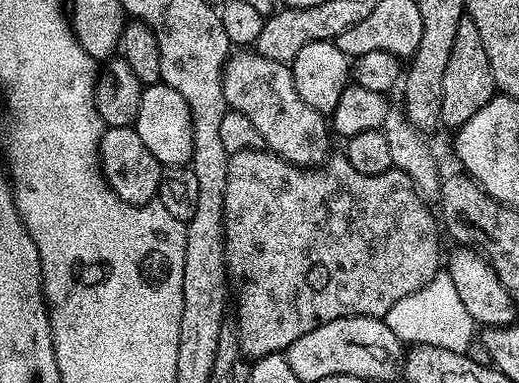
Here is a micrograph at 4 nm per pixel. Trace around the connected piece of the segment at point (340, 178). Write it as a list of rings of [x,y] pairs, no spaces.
[[[258,149],[256,151],[234,151],[230,154],[229,164],[227,165],[227,193],[223,197],[223,213],[225,214],[225,273],[228,282],[231,284],[231,291],[237,294],[237,324],[235,330],[237,332],[237,342],[241,344],[241,354],[250,360],[256,361],[262,359],[265,355],[275,355],[286,351],[292,343],[299,341],[299,337],[303,337],[303,333],[311,333],[311,329],[315,329],[319,325],[323,325],[327,321],[335,321],[336,319],[345,319],[349,315],[372,315],[374,317],[383,317],[391,309],[391,305],[395,305],[395,301],[399,301],[402,297],[407,297],[407,293],[415,293],[415,289],[423,289],[423,285],[427,285],[427,281],[431,281],[431,277],[435,277],[438,271],[443,267],[443,255],[441,259],[441,239],[439,234],[439,219],[436,214],[429,212],[430,204],[417,194],[417,190],[413,187],[413,182],[402,171],[391,169],[387,173],[379,173],[378,175],[368,175],[367,173],[358,173],[351,166],[351,161],[347,161],[344,154],[333,153],[324,163],[316,167],[296,167],[293,163],[288,163],[285,159],[279,158],[268,149]]]

